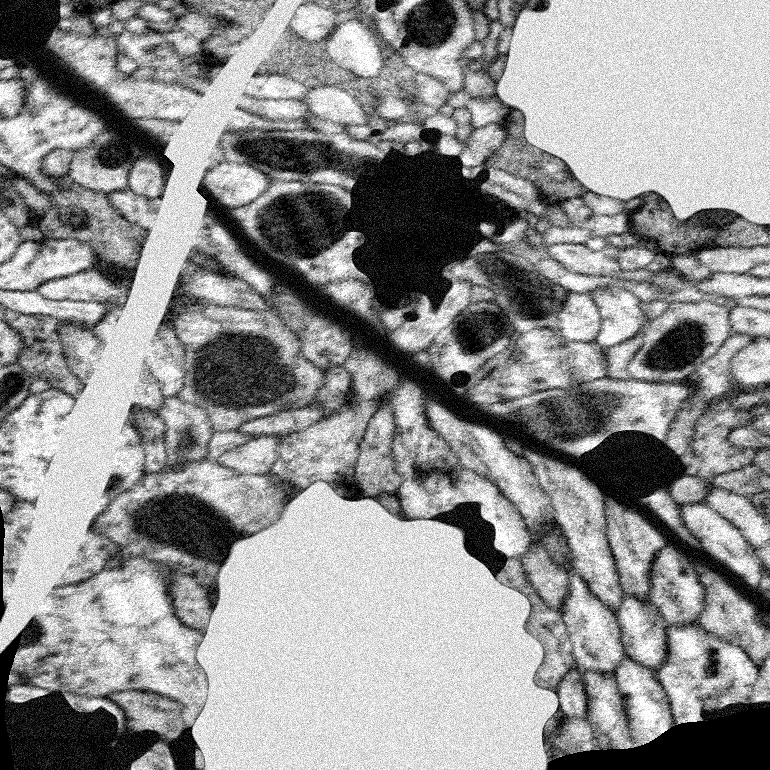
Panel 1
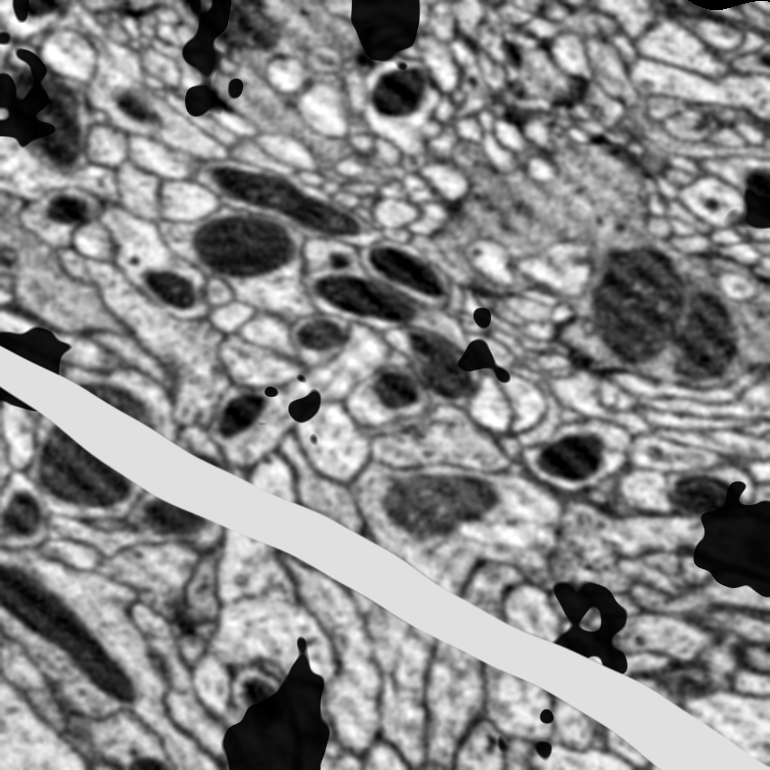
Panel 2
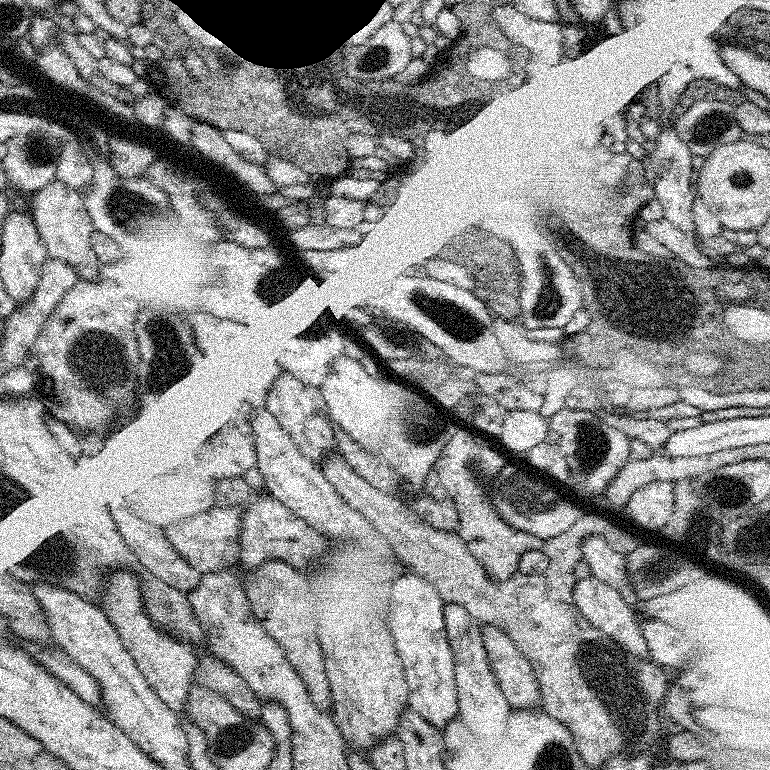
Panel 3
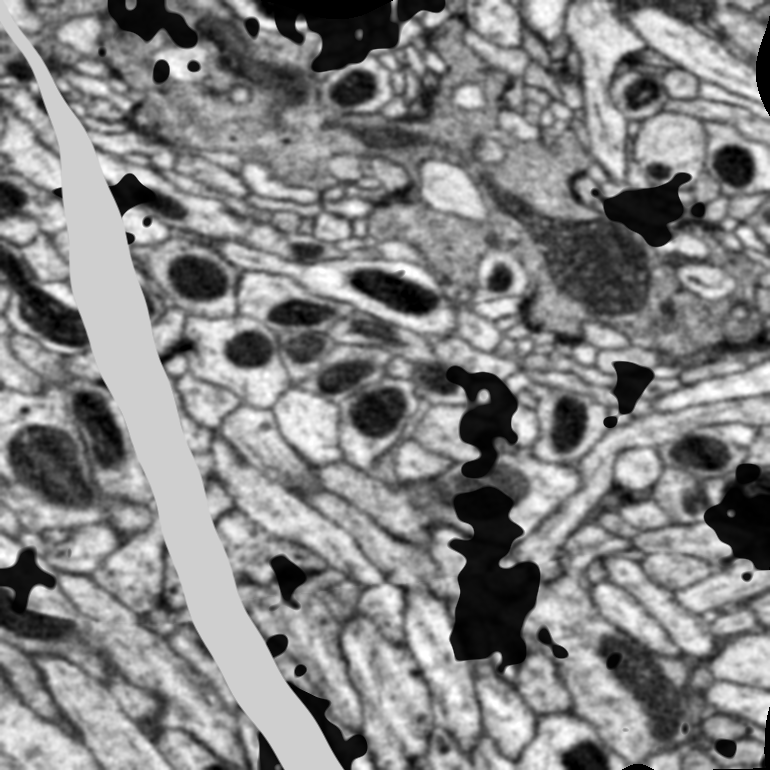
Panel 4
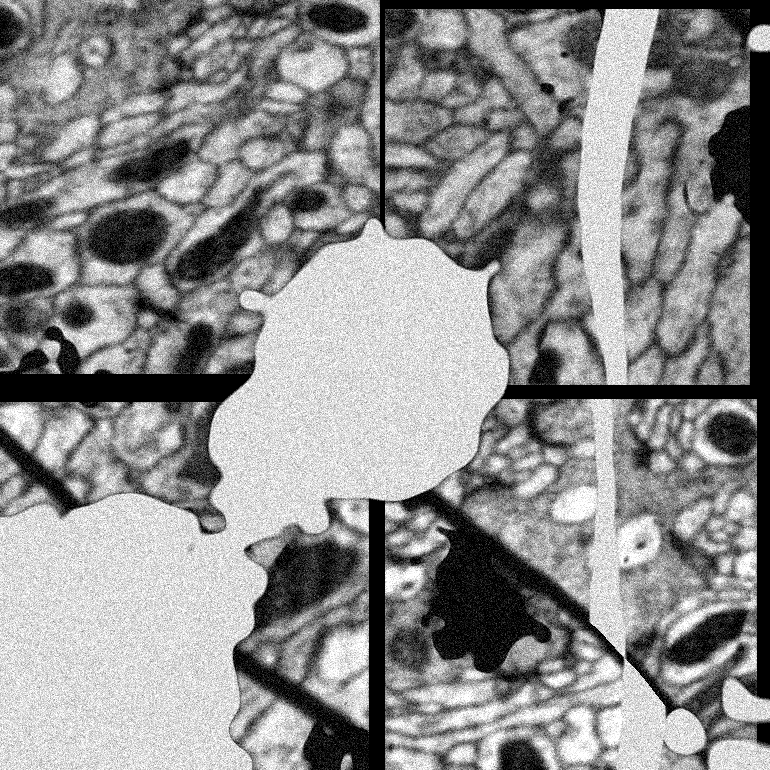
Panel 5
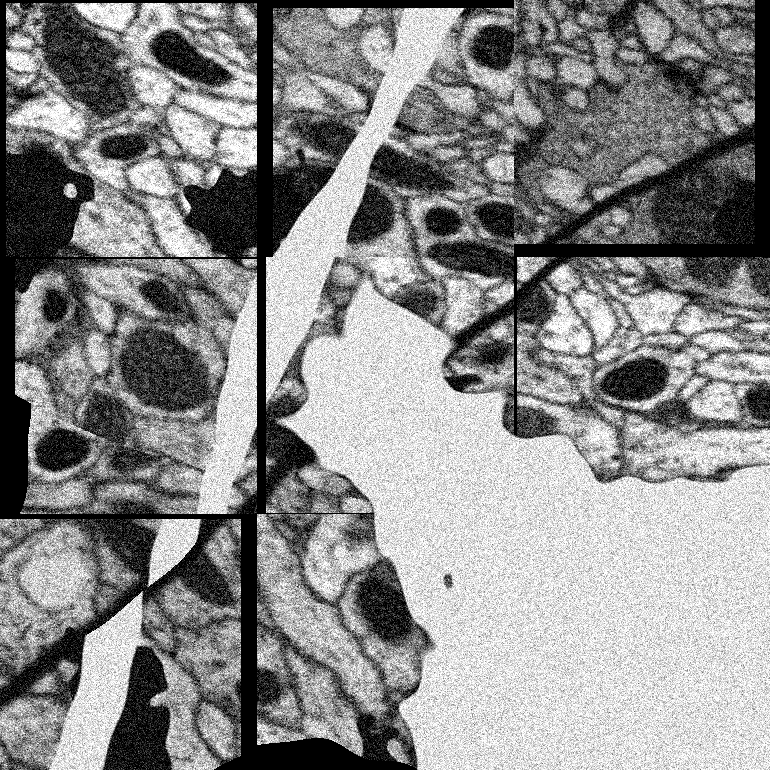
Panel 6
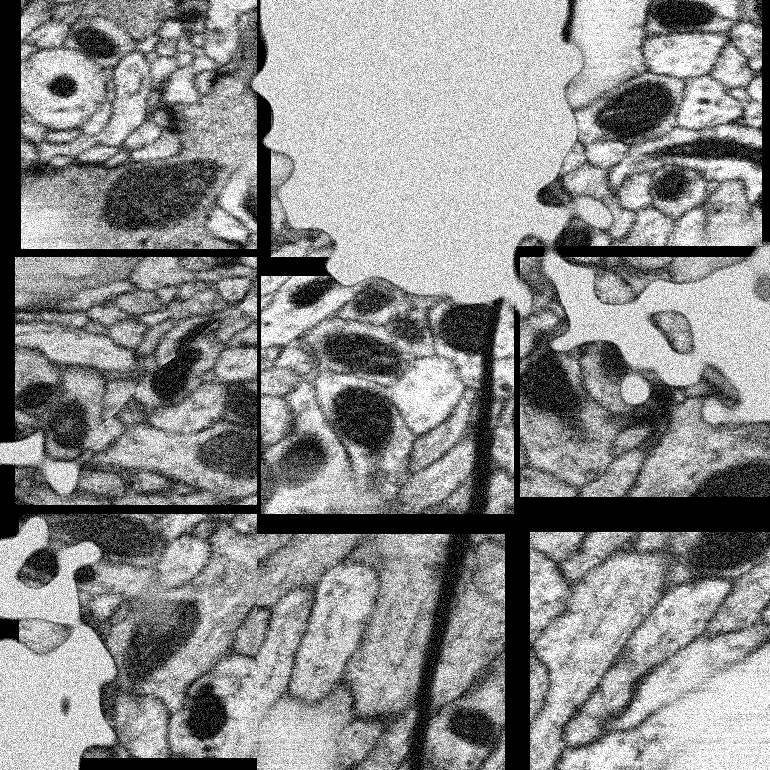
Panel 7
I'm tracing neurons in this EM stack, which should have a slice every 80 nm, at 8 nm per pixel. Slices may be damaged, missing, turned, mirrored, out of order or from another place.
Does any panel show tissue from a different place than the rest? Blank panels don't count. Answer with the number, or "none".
none

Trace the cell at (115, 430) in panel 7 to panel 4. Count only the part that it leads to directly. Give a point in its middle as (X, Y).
(637, 469)

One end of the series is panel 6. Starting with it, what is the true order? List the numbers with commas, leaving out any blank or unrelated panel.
6, 2, 1, 5, 4, 3, 7

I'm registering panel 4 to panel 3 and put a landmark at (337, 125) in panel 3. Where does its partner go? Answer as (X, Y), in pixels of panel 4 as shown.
(324, 146)

